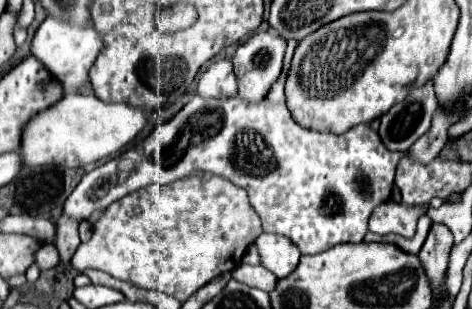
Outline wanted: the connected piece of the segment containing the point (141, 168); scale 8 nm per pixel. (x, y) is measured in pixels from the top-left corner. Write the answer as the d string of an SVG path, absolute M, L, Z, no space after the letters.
M281 71L267 97L259 103L249 103L239 95L229 99L205 99L195 93L193 99L173 119L157 125L149 137L123 151L119 157L113 157L85 173L79 185L67 197L63 213L69 217L87 219L95 209L105 209L113 201L145 185L173 183L193 171L205 171L219 175L237 187L243 187L249 193L251 205L261 217L263 231L289 237L303 255L323 253L339 243L361 243L369 231L369 217L373 209L391 197L397 161L405 153L393 153L385 149L377 131L373 131L369 125L357 125L343 135L317 133L299 127L291 119L291 113L285 105L283 85L285 71Z

